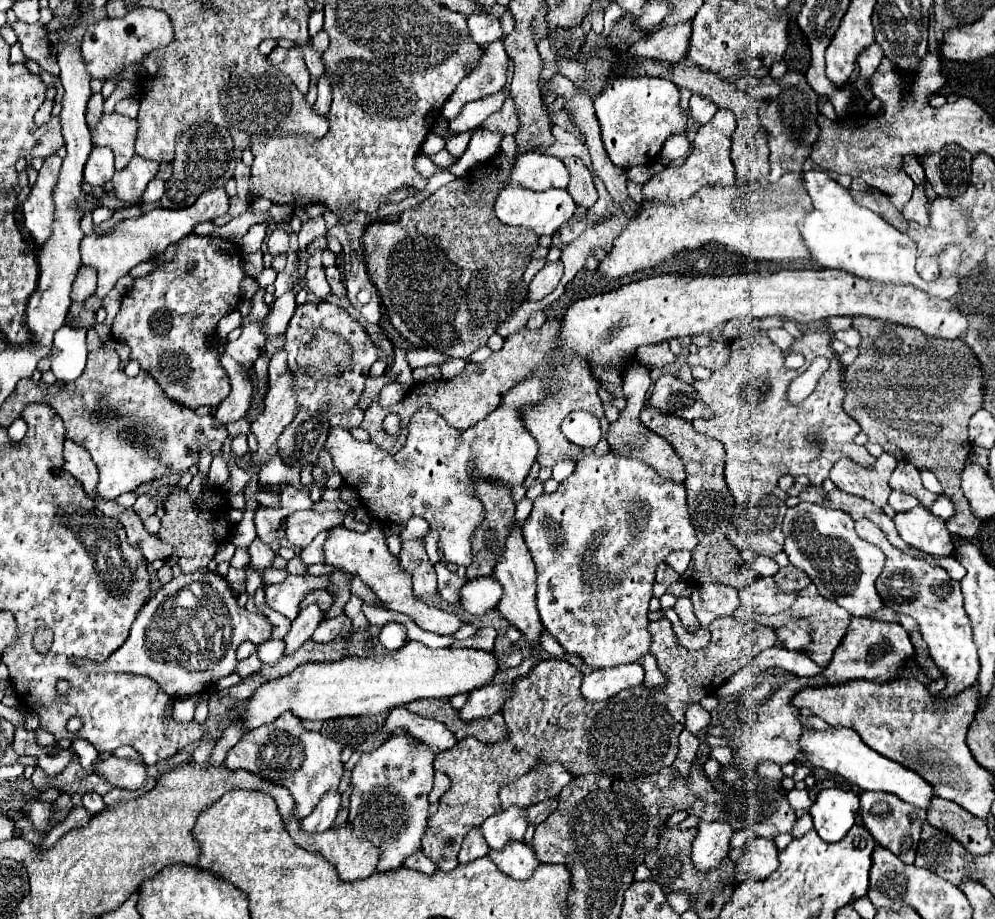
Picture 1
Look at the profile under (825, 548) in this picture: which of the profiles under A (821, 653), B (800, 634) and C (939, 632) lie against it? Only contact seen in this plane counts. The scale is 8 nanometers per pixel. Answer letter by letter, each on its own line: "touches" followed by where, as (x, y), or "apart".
A: touches (831, 600)
B: apart
C: touches (884, 561)

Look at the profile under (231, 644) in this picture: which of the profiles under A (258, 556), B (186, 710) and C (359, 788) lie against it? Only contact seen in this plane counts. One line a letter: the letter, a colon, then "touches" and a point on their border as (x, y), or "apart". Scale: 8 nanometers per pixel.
A: apart
B: touches (185, 697)
C: apart

